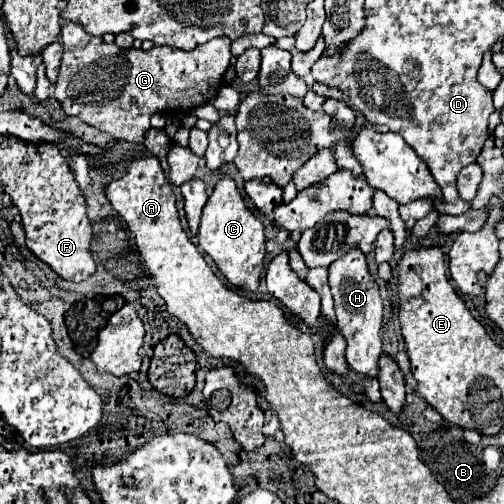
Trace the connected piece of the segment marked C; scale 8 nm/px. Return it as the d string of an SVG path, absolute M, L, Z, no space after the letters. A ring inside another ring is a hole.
M227 174L215 184L213 192L209 194L209 200L203 208L197 240L233 286L239 286L251 292L257 290L261 270L263 270L263 260L267 254L263 224L259 222L257 216L253 216L247 210L243 196L239 194L235 182Z

